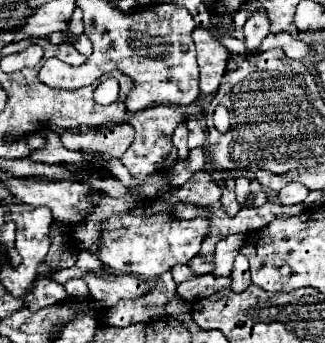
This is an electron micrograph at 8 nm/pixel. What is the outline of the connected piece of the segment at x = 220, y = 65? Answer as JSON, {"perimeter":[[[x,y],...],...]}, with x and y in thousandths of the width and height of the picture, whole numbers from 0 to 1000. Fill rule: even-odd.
{"perimeter":[[[603,79],[591,96],[591,114],[603,125],[609,149],[609,195],[615,195],[615,265],[622,271],[665,271],[677,230],[695,201],[702,149],[646,102],[646,90]]]}

